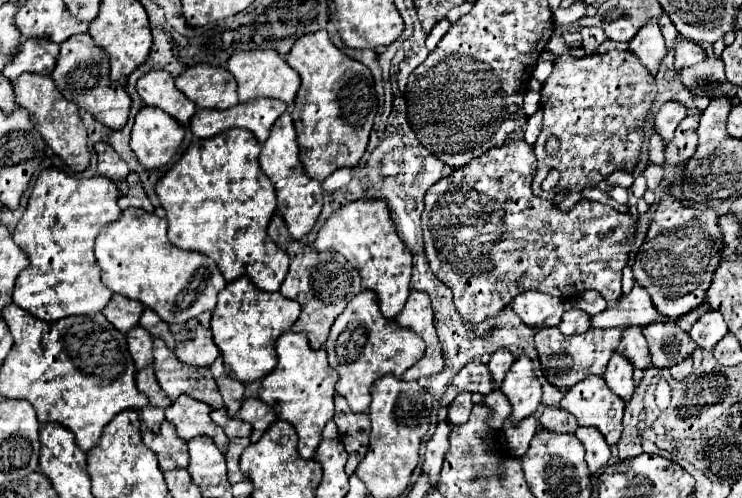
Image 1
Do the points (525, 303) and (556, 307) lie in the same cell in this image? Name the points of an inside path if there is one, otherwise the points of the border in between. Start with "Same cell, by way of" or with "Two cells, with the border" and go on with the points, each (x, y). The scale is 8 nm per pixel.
Same cell, by way of (541, 302)

